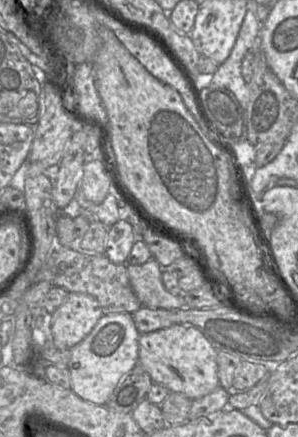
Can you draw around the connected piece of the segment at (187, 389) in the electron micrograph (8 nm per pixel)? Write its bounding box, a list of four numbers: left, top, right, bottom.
[138,324,220,400]

